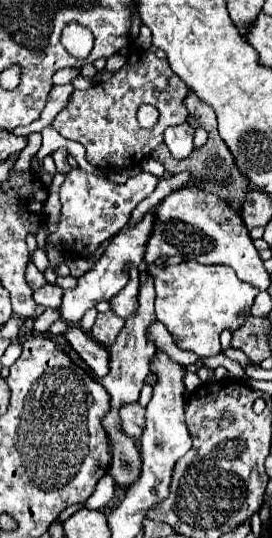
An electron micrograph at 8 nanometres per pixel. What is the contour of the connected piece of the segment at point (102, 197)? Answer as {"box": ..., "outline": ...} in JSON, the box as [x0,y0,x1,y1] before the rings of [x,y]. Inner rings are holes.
{"box":[48,169,158,255],"outline":[[[72,169],[62,187],[60,187],[60,201],[62,201],[62,217],[58,225],[48,225],[48,241],[54,243],[58,249],[68,247],[74,255],[88,255],[94,253],[108,237],[116,235],[130,219],[132,209],[146,199],[158,185],[158,177],[152,173],[138,173],[130,177],[126,183],[118,185],[108,179],[98,179],[94,175],[84,173],[82,169]]]}

